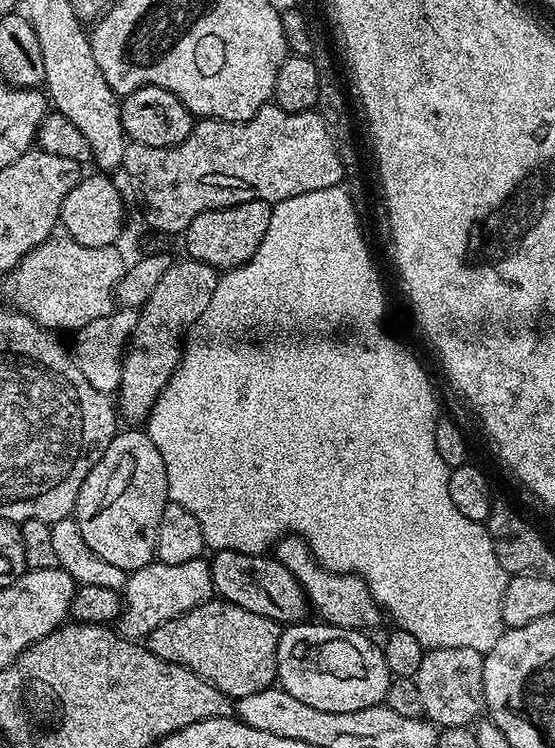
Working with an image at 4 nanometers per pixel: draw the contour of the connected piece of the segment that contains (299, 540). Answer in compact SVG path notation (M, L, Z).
M285 535L284 539L275 545L274 556L283 562L286 570L290 570L290 574L294 574L294 578L303 586L305 596L323 623L357 630L372 630L368 628L379 626L382 609L361 576L356 576L353 572L329 572L312 557L307 540L300 536Z

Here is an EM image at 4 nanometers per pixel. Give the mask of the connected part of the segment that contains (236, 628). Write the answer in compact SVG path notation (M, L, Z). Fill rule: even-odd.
M212 598L209 602L178 614L176 618L158 626L148 635L146 647L166 662L189 668L191 672L217 687L222 694L239 698L246 694L258 694L258 690L266 690L277 683L276 663L281 631L281 625L275 620L262 614L254 614L250 610L242 610L242 606L234 606L228 600Z

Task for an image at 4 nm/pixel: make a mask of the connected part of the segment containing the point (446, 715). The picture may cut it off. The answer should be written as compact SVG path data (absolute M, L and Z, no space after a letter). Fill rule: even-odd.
M466 646L427 649L414 677L424 716L441 729L475 725L485 711L483 669L484 653L478 650Z

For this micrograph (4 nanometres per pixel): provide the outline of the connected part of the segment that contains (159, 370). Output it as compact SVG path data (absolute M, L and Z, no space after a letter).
M191 258L177 259L162 274L154 294L139 309L140 318L136 333L120 361L120 387L118 389L118 412L128 420L147 421L156 399L168 384L182 355L182 341L193 324L202 318L202 310L210 303L210 297L218 286L221 273L206 262Z

